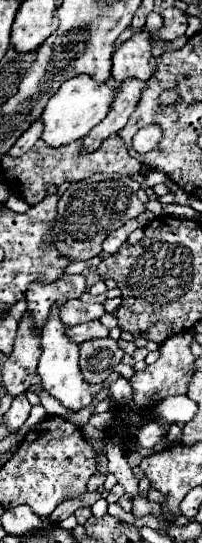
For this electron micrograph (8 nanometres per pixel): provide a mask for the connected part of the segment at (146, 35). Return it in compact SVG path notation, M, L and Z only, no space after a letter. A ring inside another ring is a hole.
M150 30L134 32L112 56L112 78L116 82L124 82L130 76L148 80L156 70L156 58L150 50Z

